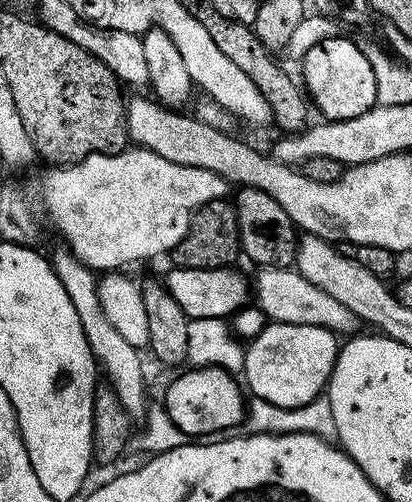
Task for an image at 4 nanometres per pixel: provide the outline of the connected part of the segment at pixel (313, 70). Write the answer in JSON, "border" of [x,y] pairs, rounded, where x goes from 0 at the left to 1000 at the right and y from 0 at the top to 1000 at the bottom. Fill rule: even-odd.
{"border":[[[833,70],[799,72],[750,98],[731,120],[731,131],[748,191],[801,243],[871,233],[874,225],[917,207],[905,133],[867,82],[862,86]]]}

